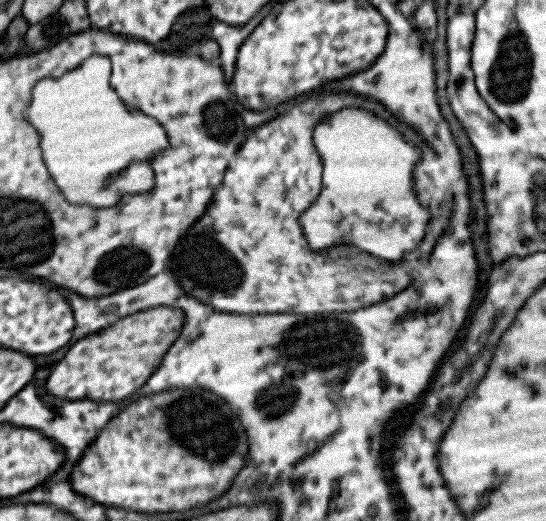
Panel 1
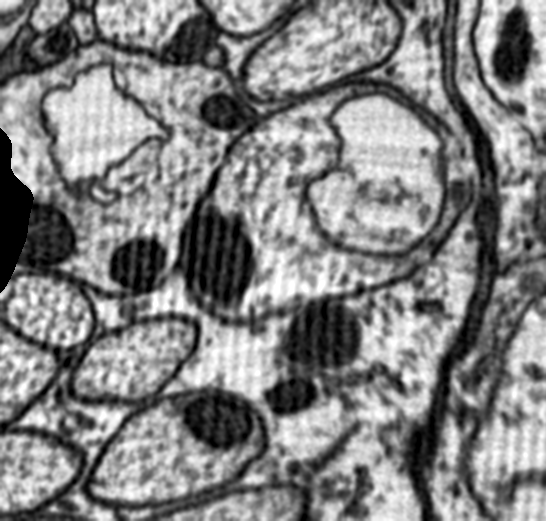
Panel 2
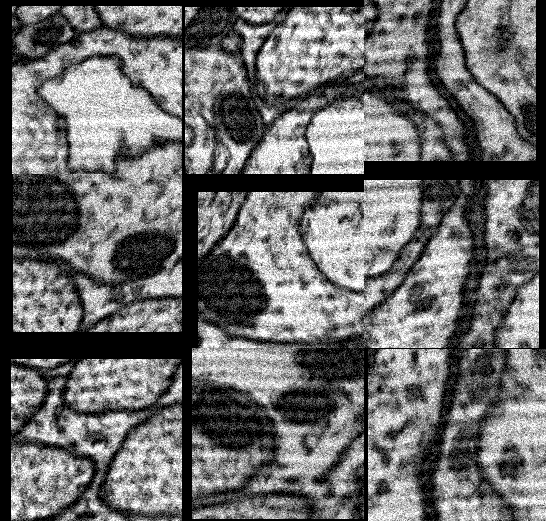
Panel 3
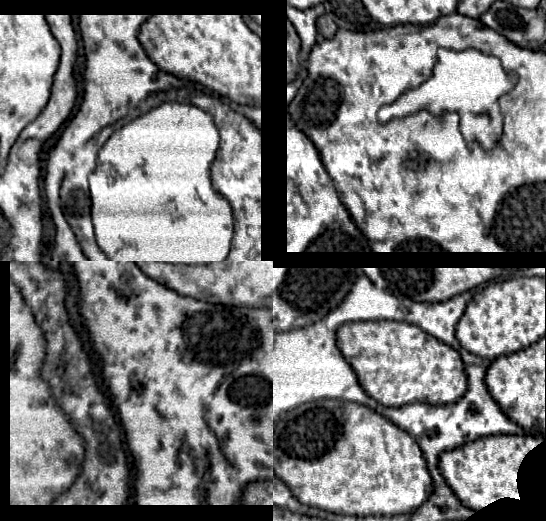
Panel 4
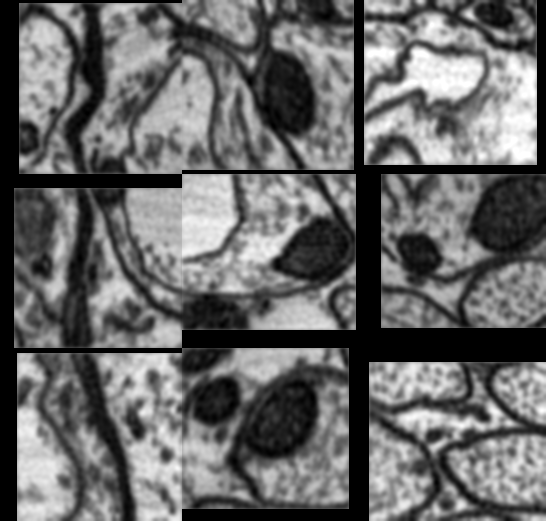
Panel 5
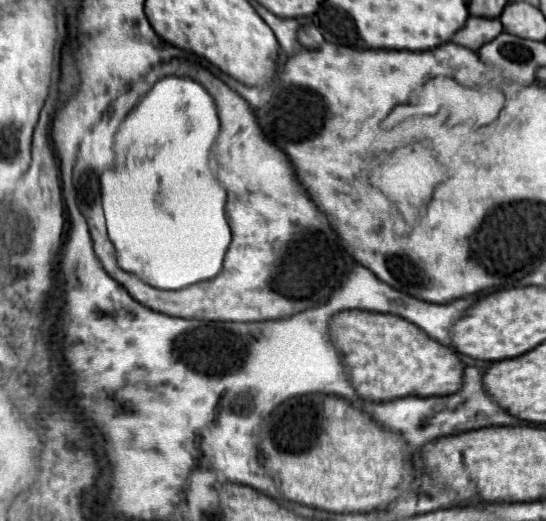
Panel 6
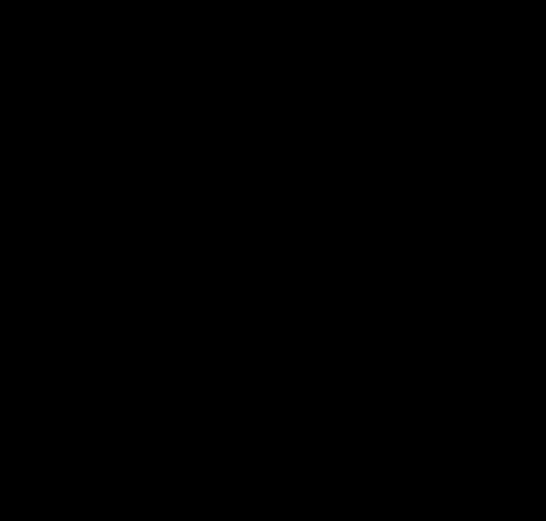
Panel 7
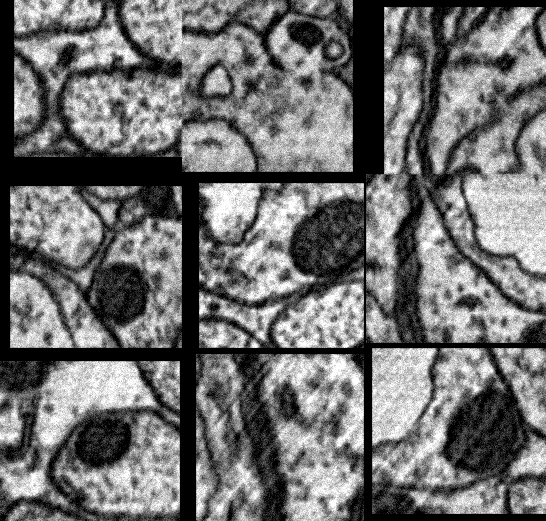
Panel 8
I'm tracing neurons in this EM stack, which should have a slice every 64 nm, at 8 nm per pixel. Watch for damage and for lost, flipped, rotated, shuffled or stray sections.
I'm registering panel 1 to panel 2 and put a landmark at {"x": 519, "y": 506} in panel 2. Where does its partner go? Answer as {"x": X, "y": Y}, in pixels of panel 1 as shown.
{"x": 498, "y": 503}

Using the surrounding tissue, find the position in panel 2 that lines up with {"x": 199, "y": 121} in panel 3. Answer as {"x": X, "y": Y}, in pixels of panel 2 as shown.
{"x": 182, "y": 117}

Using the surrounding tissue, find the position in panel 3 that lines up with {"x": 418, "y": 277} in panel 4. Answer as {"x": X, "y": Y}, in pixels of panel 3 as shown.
{"x": 135, "y": 257}

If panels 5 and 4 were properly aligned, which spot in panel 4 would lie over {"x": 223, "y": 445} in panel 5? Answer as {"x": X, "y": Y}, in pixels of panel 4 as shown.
{"x": 259, "y": 427}

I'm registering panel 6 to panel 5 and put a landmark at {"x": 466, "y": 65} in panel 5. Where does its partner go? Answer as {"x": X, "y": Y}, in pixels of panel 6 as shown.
{"x": 486, "y": 96}

